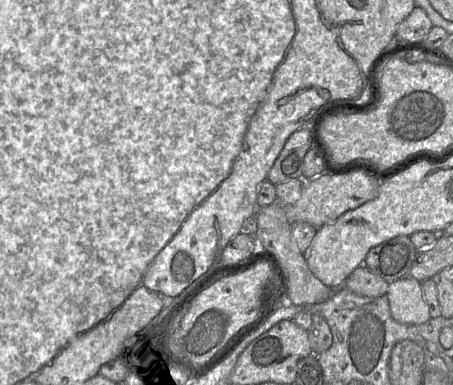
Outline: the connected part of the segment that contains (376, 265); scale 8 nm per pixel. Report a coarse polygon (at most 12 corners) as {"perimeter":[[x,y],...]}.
{"perimeter":[[397,236],[369,250],[364,265],[387,283],[409,276],[419,251]]}

